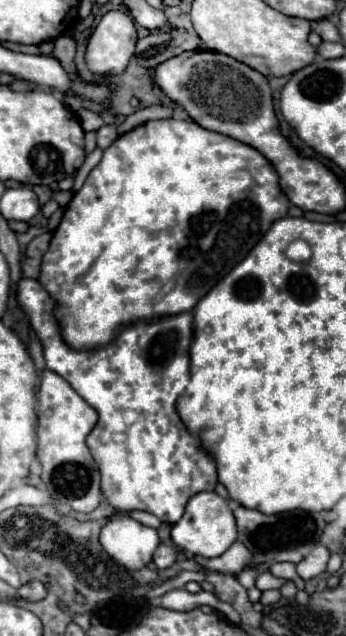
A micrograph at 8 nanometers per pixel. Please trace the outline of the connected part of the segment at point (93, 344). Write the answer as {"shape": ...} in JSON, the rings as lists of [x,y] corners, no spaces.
{"shape":[[[175,118],[149,120],[137,126],[135,130],[121,134],[109,148],[103,150],[101,162],[91,170],[83,188],[77,194],[73,194],[71,202],[65,206],[63,220],[53,234],[49,250],[43,256],[39,282],[55,300],[53,316],[59,324],[63,342],[73,350],[97,350],[111,344],[125,326],[137,322],[149,322],[151,318],[159,320],[165,316],[191,312],[195,304],[253,250],[253,246],[263,238],[263,234],[271,228],[271,224],[287,216],[287,210],[289,210],[289,200],[279,188],[279,178],[273,166],[267,162],[267,158],[263,158],[263,154],[259,154],[255,148],[243,142],[235,142],[233,138],[227,138],[223,134],[205,130],[197,126],[197,122],[193,120],[175,120]]]}

